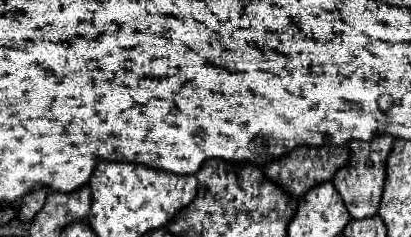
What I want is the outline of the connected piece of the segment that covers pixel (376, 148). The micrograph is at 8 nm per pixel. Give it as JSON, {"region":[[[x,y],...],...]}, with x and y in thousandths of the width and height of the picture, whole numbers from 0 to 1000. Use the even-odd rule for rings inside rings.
{"region":[[[920,570],[905,595],[856,595],[852,603],[852,679],[842,705],[822,713],[808,772],[827,806],[856,924],[886,924],[920,899],[920,865],[929,840],[934,755],[939,755],[939,671],[954,637],[959,578],[954,570]]]}

